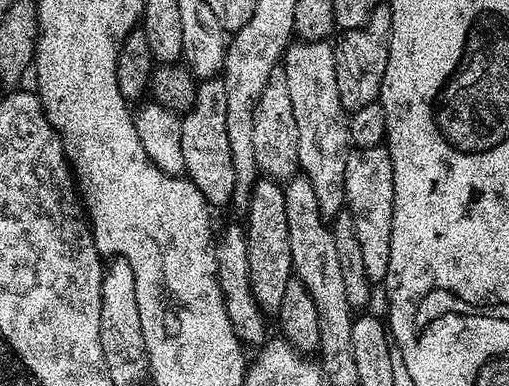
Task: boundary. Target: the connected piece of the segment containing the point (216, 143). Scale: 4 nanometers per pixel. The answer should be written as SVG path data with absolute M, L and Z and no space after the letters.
M221 77L209 78L198 82L198 91L194 107L181 115L182 127L180 128L180 148L184 151L184 174L196 188L200 188L200 196L209 202L211 207L218 208L231 201L234 196L235 169L232 168L232 148L228 148L228 92L224 88Z

